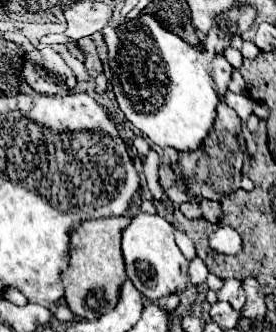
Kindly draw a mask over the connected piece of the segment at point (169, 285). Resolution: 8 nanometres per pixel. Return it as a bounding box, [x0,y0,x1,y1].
[123,213,189,301]

